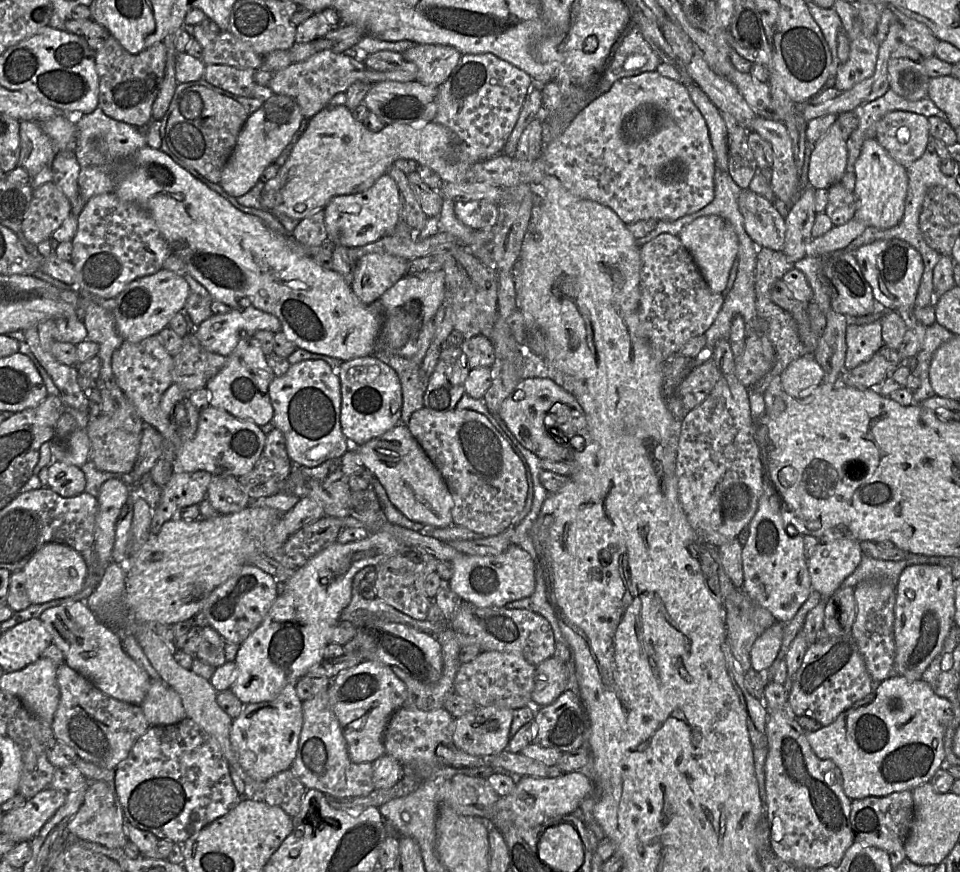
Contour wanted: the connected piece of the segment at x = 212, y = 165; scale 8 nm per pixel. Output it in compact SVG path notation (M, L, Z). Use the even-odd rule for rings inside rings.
M204 78L177 84L169 109L160 119L160 150L181 167L185 162L210 182L219 183L249 114L240 103L212 88Z

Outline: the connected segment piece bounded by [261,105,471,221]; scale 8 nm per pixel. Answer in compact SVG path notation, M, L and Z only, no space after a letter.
M345 105L326 106L306 121L303 132L277 176L265 182L261 204L263 210L272 214L284 214L300 221L323 210L335 196L356 194L368 189L397 159L415 160L418 165L436 172L444 183L470 181L471 165L458 160L456 146L453 133L435 121L425 124L388 124L380 131L372 132L356 120Z

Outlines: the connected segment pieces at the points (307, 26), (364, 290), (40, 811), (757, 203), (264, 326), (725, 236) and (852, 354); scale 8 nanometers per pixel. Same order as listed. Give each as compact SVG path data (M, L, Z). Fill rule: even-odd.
M333 8L313 13L308 19L296 26L295 42L309 43L323 37L340 26L340 17Z
M369 253L355 264L351 289L360 301L371 305L407 274L409 261L388 255Z
M51 786L46 787L34 797L27 800L22 807L10 810L4 814L2 820L2 833L9 835L16 843L30 841L64 804L66 796L67 793L64 791L54 789Z
M747 189L738 196L739 211L747 234L758 247L783 252L785 219L776 210L773 201Z
M248 306L211 315L192 332L204 349L228 357L242 340L253 338L260 330L281 332L281 322L272 314Z
M717 215L700 217L684 226L678 238L691 254L700 273L714 293L722 293L739 250L739 240L732 226Z
M880 320L863 325L849 324L846 328L846 370L868 361L883 345Z

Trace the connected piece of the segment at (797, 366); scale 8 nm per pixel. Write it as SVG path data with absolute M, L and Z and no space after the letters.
M804 355L791 362L780 377L786 394L802 398L823 383L824 371L814 357Z

